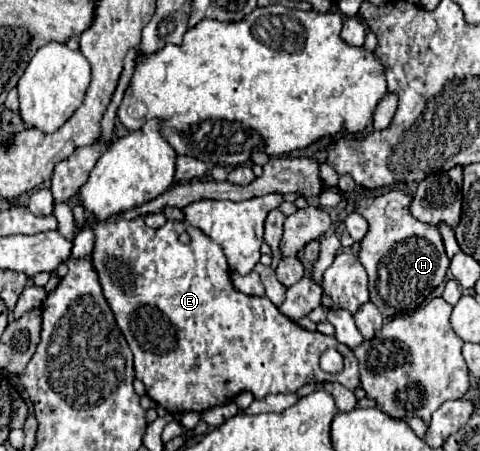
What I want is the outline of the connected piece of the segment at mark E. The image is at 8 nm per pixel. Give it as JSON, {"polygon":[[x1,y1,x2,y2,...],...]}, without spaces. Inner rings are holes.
{"polygon":[[136,218,136,220,116,220,116,222,104,222,104,224,98,224,94,228,96,232,96,244,94,244,94,252,92,252,92,264,100,276,100,284,104,288,104,296,114,312,114,318,134,354,134,376,138,380,142,380,142,384,146,386,146,394,162,408,166,408,170,414,182,414,182,412,204,412,208,408,214,408,214,406,220,406,220,404,226,404,226,402,232,402,232,398,244,390,252,392,254,398,264,398,266,394,292,394,296,392,298,388,302,388,304,384,312,384,312,382,340,382,342,386,346,386,348,390,354,390,360,386,358,382,358,364,356,364,356,358,352,354,352,350,344,344,340,344,334,336,324,336,320,332,310,332,310,330,304,330,300,328,296,322,288,320,266,296,246,296,238,290,234,290,232,282,230,282,230,268,226,264,226,256,222,252,222,248,212,242,206,234,202,234,198,228,190,226,188,222,174,222,174,220,168,220,162,228,158,230,152,230,144,224,142,218],[182,232,188,232,192,242,190,244,182,244,178,240,178,236],[326,348,338,348,344,356,344,370,340,374,328,374,320,368,320,354,326,350]]}

